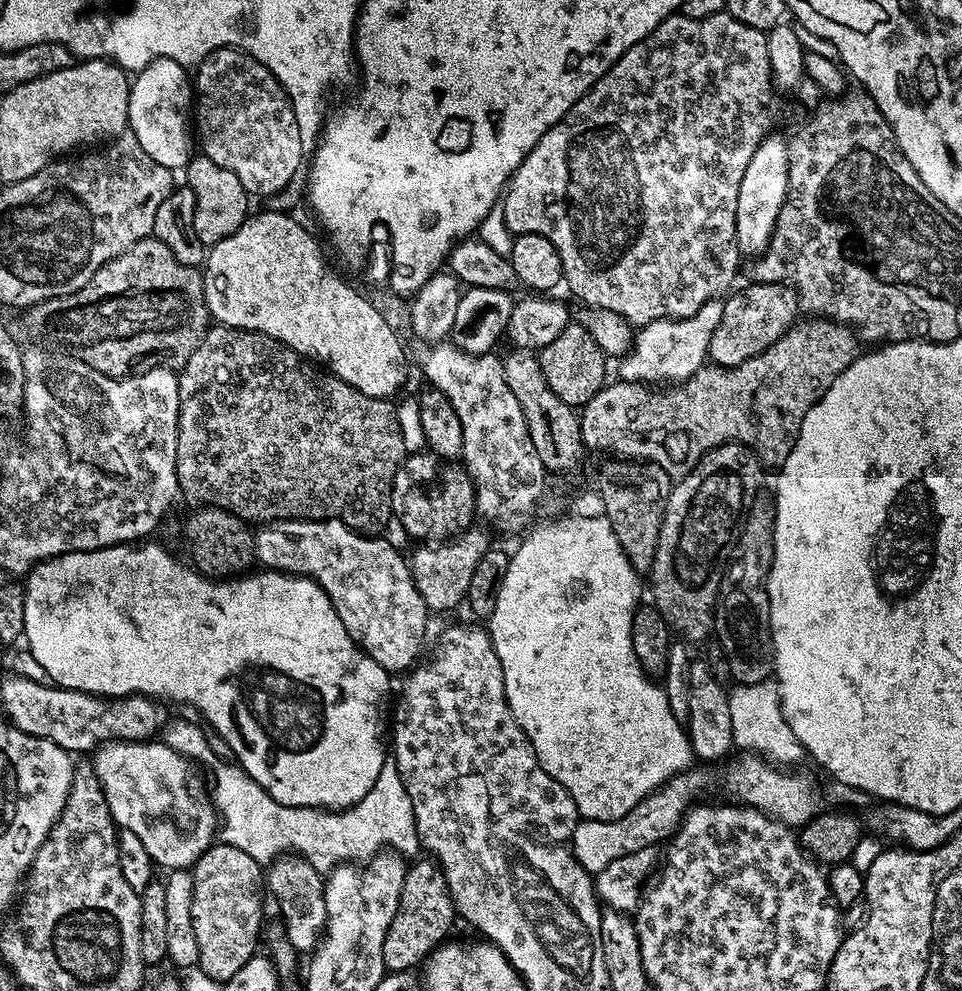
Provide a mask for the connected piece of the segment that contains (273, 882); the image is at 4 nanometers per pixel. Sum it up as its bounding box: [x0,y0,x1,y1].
[266,854,326,954]

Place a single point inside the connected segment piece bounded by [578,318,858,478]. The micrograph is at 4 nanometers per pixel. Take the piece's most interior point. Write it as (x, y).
(760, 403)

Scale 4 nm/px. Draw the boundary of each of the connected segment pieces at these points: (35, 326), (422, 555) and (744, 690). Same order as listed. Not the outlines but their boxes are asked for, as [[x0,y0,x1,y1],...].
[[24,238,210,378],[410,526,489,613],[729,678,805,766]]

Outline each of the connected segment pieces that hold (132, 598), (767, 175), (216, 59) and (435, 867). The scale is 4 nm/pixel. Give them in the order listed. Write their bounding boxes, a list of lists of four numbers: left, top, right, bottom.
[[23,542,390,810],[736,134,788,258],[194,46,300,197],[382,858,457,972]]

